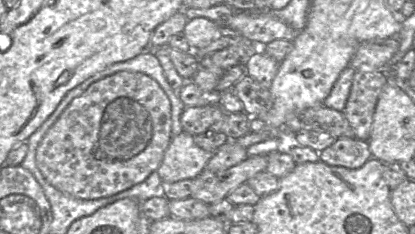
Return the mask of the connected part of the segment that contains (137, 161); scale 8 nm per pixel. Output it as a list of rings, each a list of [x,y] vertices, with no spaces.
[[[120,71],[94,82],[82,95],[72,100],[72,102],[62,112],[57,121],[50,127],[39,143],[36,150],[36,163],[45,180],[57,190],[74,198],[96,200],[125,191],[144,181],[152,172],[157,171],[171,141],[171,103],[163,89],[160,87],[157,81],[147,74]]]

